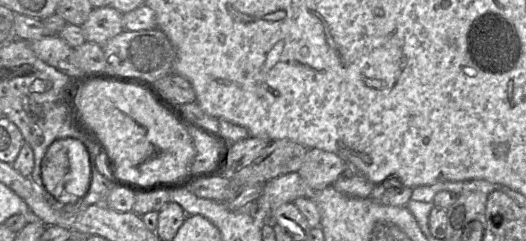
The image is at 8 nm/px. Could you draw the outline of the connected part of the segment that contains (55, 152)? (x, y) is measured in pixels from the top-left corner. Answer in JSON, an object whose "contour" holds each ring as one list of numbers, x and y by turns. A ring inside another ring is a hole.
{"contour":[[68,137,54,141,42,160,41,175,50,195,60,203,74,204,85,196,90,186,91,166,88,148,75,138]]}

